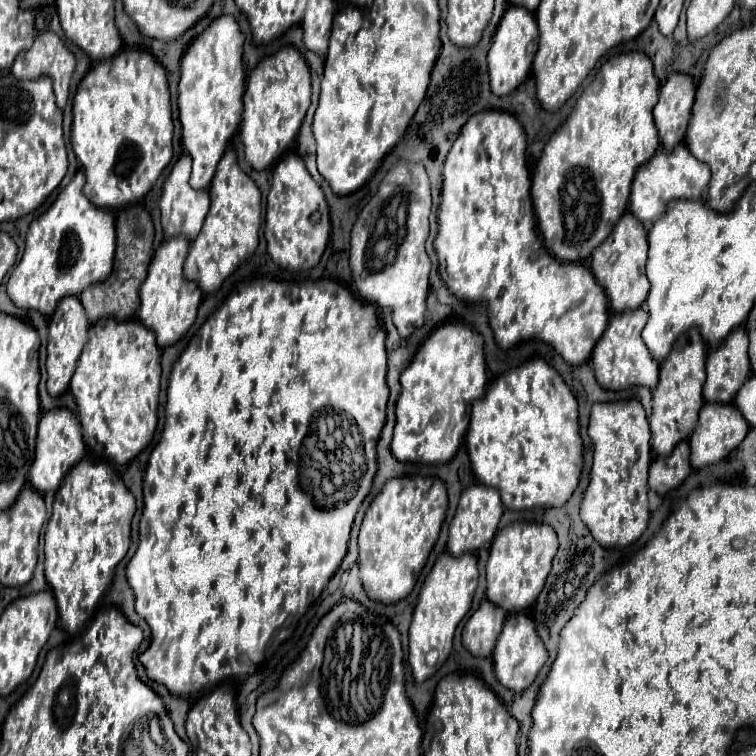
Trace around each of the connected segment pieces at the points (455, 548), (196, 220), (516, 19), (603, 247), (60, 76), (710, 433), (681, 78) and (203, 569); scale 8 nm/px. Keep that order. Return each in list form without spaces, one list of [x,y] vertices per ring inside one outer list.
[[[470,484],[460,494],[460,502],[456,508],[456,514],[448,528],[448,552],[452,556],[460,556],[462,552],[474,552],[486,542],[490,542],[498,530],[498,522],[502,518],[504,506],[500,500],[500,492],[496,488],[484,486],[484,484]]]
[[[188,154],[180,156],[180,160],[174,164],[170,176],[166,178],[166,182],[162,186],[160,212],[162,212],[162,228],[164,228],[166,236],[176,236],[178,232],[182,232],[184,236],[188,236],[188,240],[194,240],[194,236],[198,236],[198,232],[202,228],[202,220],[206,218],[208,204],[210,204],[208,192],[206,190],[194,190],[188,184],[190,170],[192,170],[192,158]]]
[[[508,6],[496,34],[492,38],[492,46],[488,52],[488,72],[490,72],[490,88],[498,96],[510,94],[528,74],[538,50],[538,28],[532,12],[526,12],[522,6]]]
[[[624,212],[614,232],[592,252],[592,272],[598,284],[606,288],[610,306],[614,312],[634,310],[640,308],[648,296],[650,282],[646,278],[646,256],[648,256],[648,242],[646,230],[640,220],[634,218],[632,212]]]
[[[40,32],[30,50],[16,56],[12,74],[18,78],[34,78],[46,74],[54,82],[58,108],[64,108],[70,90],[70,78],[76,66],[74,54],[54,32]]]
[[[706,402],[700,408],[698,424],[690,436],[690,464],[694,468],[702,468],[702,466],[720,462],[744,440],[746,432],[748,432],[748,424],[746,424],[742,412],[734,404],[710,404],[710,402]]]
[[[672,72],[660,88],[658,104],[654,108],[656,128],[664,148],[674,148],[684,140],[684,132],[690,120],[690,110],[696,96],[696,84],[688,74]]]
[[[272,277],[256,278],[250,282],[242,282],[236,288],[232,288],[232,292],[228,294],[228,298],[222,302],[220,308],[216,308],[208,320],[202,324],[202,328],[196,332],[196,336],[190,338],[186,350],[180,354],[180,358],[174,362],[172,372],[170,372],[170,384],[168,384],[168,392],[166,392],[166,424],[162,430],[162,438],[156,444],[156,448],[150,454],[148,466],[146,466],[146,474],[144,474],[144,512],[140,518],[140,546],[134,554],[134,558],[128,562],[126,568],[126,578],[130,588],[134,590],[136,596],[136,612],[148,622],[150,630],[152,630],[152,644],[150,648],[140,656],[148,678],[164,684],[170,694],[176,696],[190,696],[196,694],[204,688],[212,688],[216,684],[220,684],[224,678],[228,676],[248,676],[252,672],[256,672],[256,668],[260,666],[260,662],[264,660],[264,654],[268,652],[270,646],[280,646],[286,638],[292,636],[296,622],[306,614],[308,606],[320,596],[320,592],[324,590],[326,582],[330,580],[330,576],[338,570],[342,558],[346,556],[348,550],[348,536],[350,536],[350,528],[354,522],[354,516],[358,512],[358,506],[362,504],[362,500],[366,498],[366,494],[372,488],[372,478],[376,474],[376,444],[380,438],[380,432],[384,428],[384,420],[386,420],[386,402],[388,402],[388,386],[386,386],[386,330],[382,326],[382,320],[376,312],[374,304],[368,304],[364,300],[360,300],[358,296],[354,296],[346,284],[342,282],[334,282],[334,280],[306,280],[306,282],[282,282]]]

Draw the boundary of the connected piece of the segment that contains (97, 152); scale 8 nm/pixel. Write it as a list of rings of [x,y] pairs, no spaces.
[[[124,48],[108,60],[94,62],[76,88],[72,102],[72,148],[86,172],[86,198],[98,206],[116,210],[144,198],[172,160],[172,112],[166,70],[144,50]]]

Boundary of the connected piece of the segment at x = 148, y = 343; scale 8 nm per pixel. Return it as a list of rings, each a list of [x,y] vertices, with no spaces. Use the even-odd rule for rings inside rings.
[[[100,318],[88,330],[88,342],[80,354],[78,368],[70,380],[70,390],[78,404],[78,420],[82,424],[82,434],[86,446],[104,460],[116,466],[126,466],[140,450],[144,450],[158,424],[158,394],[160,394],[160,348],[156,336],[138,320],[116,320]]]

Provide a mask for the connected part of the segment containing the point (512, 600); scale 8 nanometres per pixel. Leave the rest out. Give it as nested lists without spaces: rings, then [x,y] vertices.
[[[512,522],[504,526],[492,540],[490,558],[486,566],[486,598],[506,612],[520,612],[534,606],[538,592],[550,574],[552,560],[558,550],[558,540],[554,528],[538,522]]]

